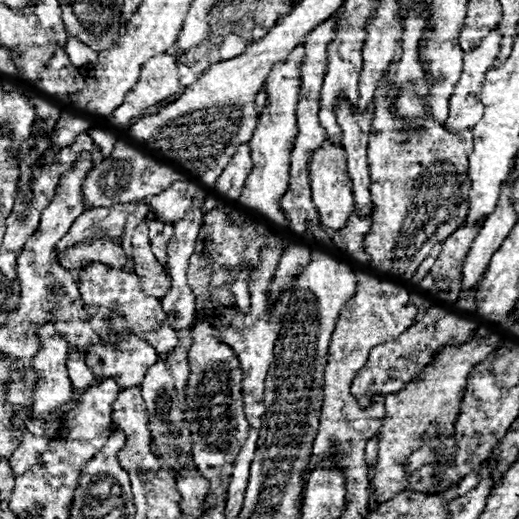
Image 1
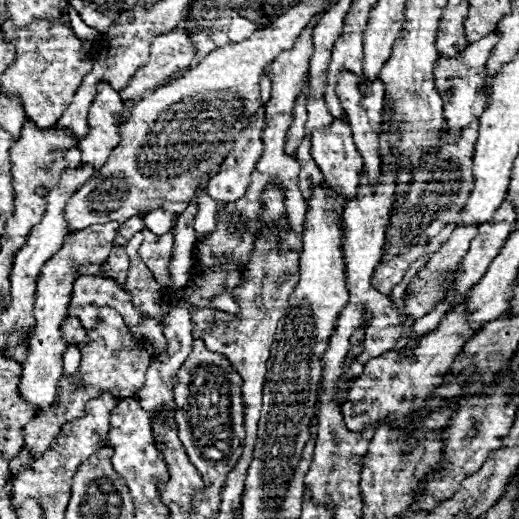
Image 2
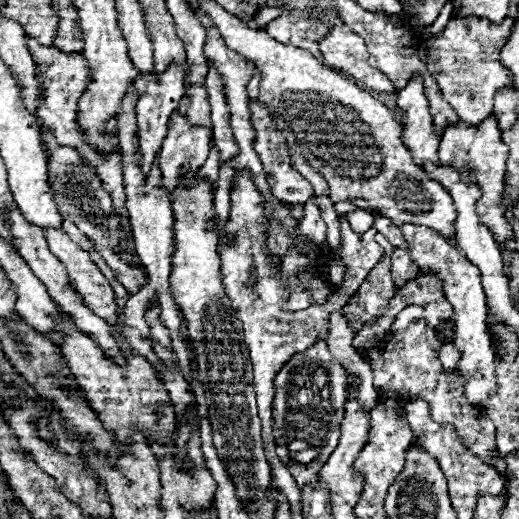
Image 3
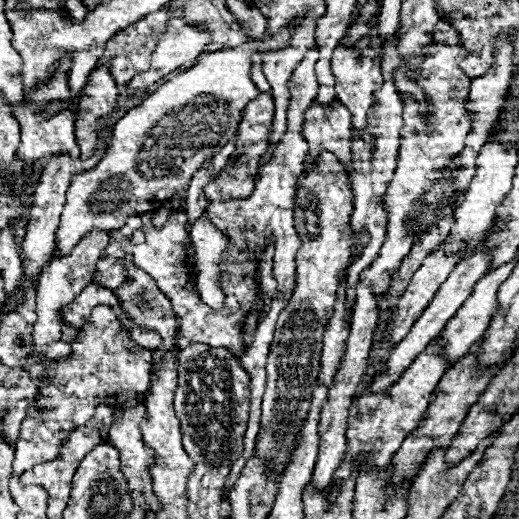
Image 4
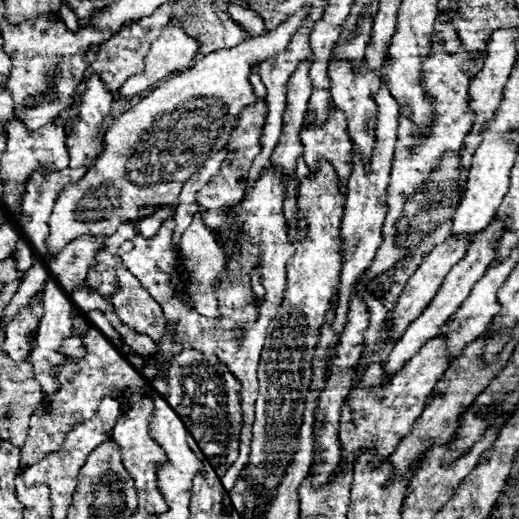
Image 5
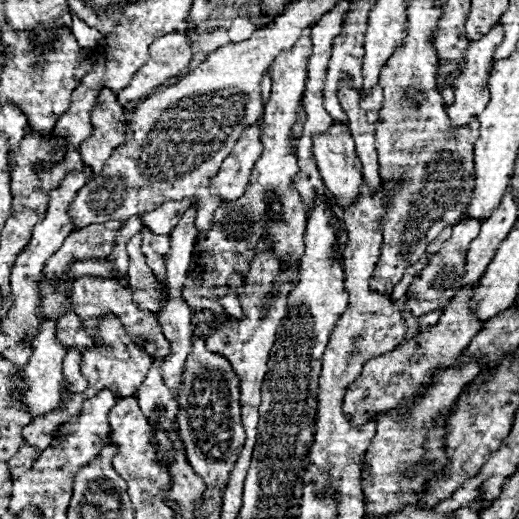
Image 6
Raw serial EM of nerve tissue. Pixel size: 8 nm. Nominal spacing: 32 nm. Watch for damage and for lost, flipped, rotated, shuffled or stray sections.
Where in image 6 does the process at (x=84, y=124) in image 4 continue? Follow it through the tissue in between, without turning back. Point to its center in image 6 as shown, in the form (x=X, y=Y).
(x=109, y=118)

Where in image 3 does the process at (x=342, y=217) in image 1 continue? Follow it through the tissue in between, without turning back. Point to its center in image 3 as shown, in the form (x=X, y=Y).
(x=184, y=144)

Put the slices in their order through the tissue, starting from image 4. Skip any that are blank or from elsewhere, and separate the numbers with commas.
4, 5, 3, 2, 6, 1

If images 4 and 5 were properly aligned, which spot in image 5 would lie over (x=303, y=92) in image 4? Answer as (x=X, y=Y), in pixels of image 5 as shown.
(x=299, y=95)

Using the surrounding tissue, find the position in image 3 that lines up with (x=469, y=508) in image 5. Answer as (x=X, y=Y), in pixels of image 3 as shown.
(x=43, y=504)

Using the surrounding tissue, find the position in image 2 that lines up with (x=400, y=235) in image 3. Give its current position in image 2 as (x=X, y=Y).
(x=118, y=235)

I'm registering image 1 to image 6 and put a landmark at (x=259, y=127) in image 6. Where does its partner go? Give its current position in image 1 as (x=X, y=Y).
(x=251, y=143)

